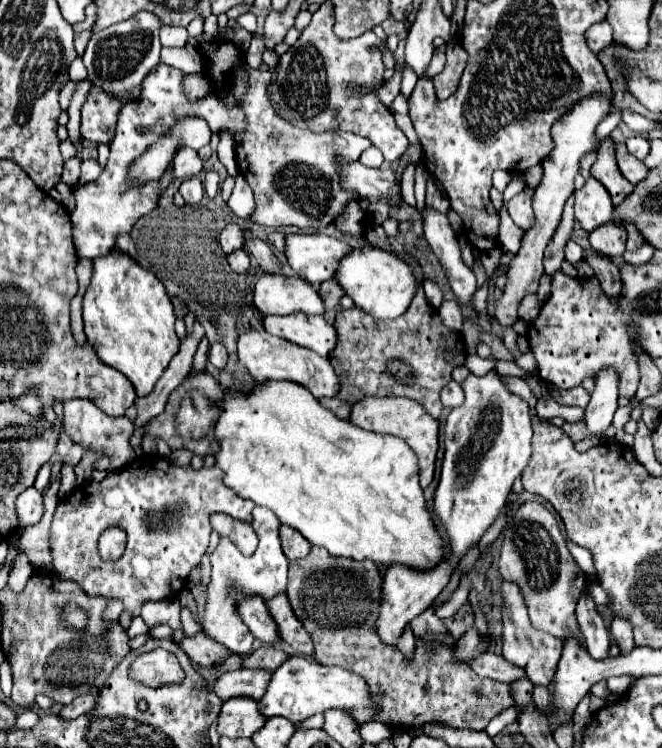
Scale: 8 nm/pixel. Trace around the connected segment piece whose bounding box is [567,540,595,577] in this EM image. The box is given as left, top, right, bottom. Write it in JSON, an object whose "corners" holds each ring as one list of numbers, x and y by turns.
{"corners":[[567,540,567,547,569,551,573,553,573,557,575,557,575,561,577,561,579,569,581,569,587,577,593,577,595,569,593,569,593,559,591,559,591,553,587,553,587,549,583,549,583,547,575,545,575,543,571,543,570,540]]}

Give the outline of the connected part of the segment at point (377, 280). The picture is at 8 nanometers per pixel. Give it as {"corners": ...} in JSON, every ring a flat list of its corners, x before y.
{"corners":[[357,247,351,249,337,265,333,279,349,295,361,311,375,319,395,319,411,303,417,287,417,279,411,275,407,263,403,263,395,253,387,253,375,247]]}

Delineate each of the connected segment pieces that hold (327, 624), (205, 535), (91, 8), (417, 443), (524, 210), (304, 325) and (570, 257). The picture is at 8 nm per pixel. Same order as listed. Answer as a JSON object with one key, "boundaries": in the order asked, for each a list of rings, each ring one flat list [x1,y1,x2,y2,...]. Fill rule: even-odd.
{"boundaries":[[[313,547,305,559,299,559,293,563,293,579,291,579,291,595,289,595,289,603,297,619,303,623,303,627,313,639,315,661,321,665,337,665,343,669,357,667,357,671,353,673,365,679,371,699,379,703,375,721,381,721,395,729,407,729,407,731,427,723,439,723,439,725,447,725,455,729,483,731,495,715,499,715,501,711,513,705,507,683,499,683,499,681,483,679,475,675,471,667,467,667,467,663,459,663,455,659,455,649,441,641,415,639,415,653,411,659,407,659,397,647,381,643,377,633,381,587,383,587,383,577,373,561,369,559,351,561,343,557,333,557,327,553,327,549]],[[139,457,125,469,109,473,99,483,91,481,83,487,77,487,67,499,59,501,49,535,49,545,53,551,53,572,59,573,61,579,77,581,89,595,123,599,125,609,135,617,139,615,145,601,165,599,183,587,189,571,201,561,203,553,207,551,211,533,209,515,217,511,249,523,253,503,225,487,221,481,221,471,217,467,203,467,195,471,191,467,177,467,165,457],[111,527,121,527,127,533,127,547,117,561,103,561,97,551,97,541,101,533]],[[93,2,87,6,85,15,86,19,84,21,81,21,81,23,75,23,75,25,73,25,73,31,75,31,75,33,81,33,81,31,91,29,97,16,97,6,93,4]],[[365,397,351,407,351,417,355,425,377,431,377,433,389,433,395,437,401,437,417,455,419,459,419,477,421,477,421,487,425,489,433,481,433,465,435,465,435,455,437,455,437,437,439,437,439,421,433,419,431,415,423,413,423,407,419,407,413,399,405,397]],[[525,193,515,195,509,201,507,209,509,209,509,215,515,221,515,225,521,227,523,231,527,231,535,223,535,215,533,215,533,209,531,209,531,197,529,195,525,195]],[[291,313,291,315,267,315,263,317,263,327,281,339,287,339,295,345,307,347,321,357,331,353,335,347,335,327,325,321,323,315,307,315,307,313]],[[575,241,567,243,567,247,565,247,565,259,575,265,579,259,583,259,583,249]]]}

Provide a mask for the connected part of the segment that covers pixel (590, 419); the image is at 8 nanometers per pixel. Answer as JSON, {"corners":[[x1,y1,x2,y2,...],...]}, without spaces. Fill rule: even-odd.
{"corners":[[601,371,595,379,595,391,585,409,585,425,589,433,605,433,611,427,617,409,617,375,615,371]]}

